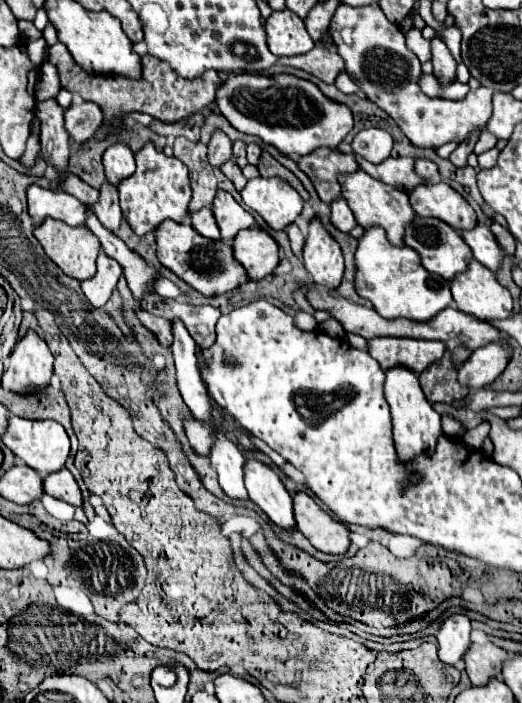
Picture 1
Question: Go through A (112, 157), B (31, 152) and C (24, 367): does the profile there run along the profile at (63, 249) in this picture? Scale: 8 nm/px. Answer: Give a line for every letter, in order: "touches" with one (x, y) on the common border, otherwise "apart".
A: apart
B: apart
C: apart

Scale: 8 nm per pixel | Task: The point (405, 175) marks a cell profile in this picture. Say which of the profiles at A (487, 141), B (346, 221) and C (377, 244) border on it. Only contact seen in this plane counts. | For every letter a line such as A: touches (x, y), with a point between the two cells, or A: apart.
A: apart
B: apart
C: apart

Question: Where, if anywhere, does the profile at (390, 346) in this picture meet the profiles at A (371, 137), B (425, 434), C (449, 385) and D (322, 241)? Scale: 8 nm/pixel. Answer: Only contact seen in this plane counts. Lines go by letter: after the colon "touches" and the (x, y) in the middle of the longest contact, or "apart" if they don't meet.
A: apart
B: touches (404, 366)
C: touches (435, 362)
D: apart

